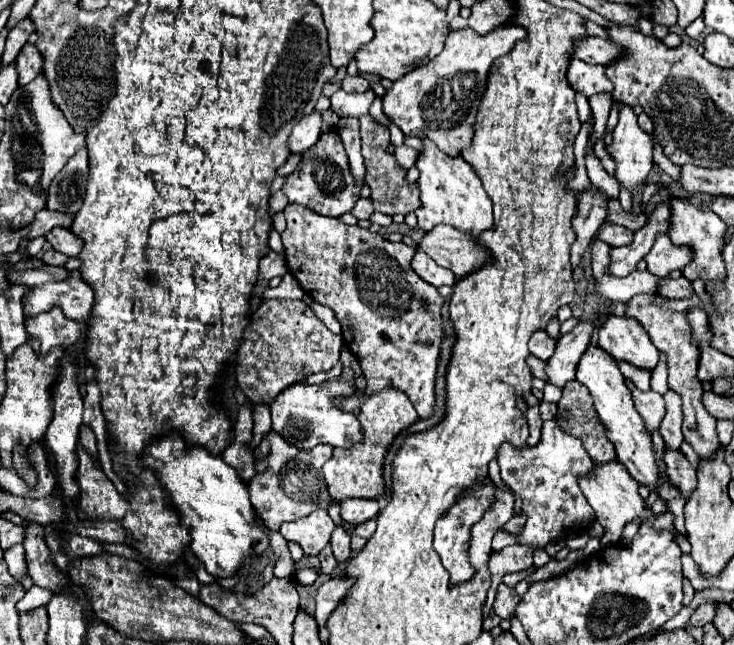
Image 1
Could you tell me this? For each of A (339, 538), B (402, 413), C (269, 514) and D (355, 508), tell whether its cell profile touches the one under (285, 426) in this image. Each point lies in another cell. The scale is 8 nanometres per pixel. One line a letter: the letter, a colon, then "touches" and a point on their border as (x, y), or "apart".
A: apart
B: touches (357, 418)
C: touches (298, 446)
D: apart

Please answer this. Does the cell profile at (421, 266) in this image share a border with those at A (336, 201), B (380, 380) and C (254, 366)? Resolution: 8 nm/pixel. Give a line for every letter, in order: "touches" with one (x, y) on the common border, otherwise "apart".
A: apart
B: touches (418, 274)
C: apart

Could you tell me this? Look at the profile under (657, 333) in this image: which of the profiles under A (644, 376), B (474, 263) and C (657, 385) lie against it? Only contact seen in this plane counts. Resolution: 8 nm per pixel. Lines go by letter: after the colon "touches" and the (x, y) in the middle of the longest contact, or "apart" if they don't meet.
A: apart
B: apart
C: touches (666, 370)

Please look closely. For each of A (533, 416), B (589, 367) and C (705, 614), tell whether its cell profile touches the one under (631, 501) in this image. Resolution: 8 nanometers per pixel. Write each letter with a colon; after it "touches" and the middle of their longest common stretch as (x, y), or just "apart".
A: apart
B: touches (628, 472)
C: apart

